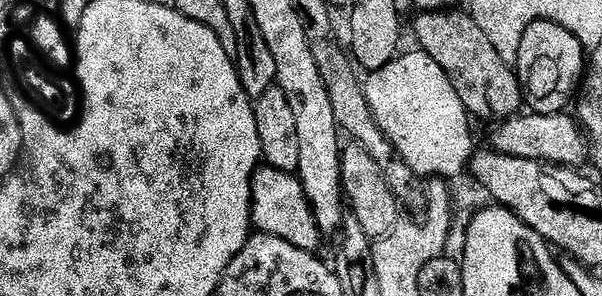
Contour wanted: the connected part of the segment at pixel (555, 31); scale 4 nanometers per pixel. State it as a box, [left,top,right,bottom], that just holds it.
[514,19,586,115]

